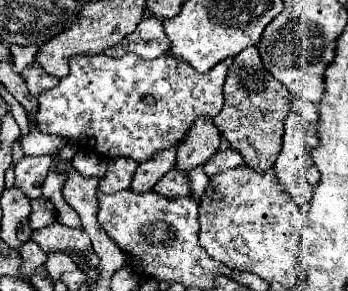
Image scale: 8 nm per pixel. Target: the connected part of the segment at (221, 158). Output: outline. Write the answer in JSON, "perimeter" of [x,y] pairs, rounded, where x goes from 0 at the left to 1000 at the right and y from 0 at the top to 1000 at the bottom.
{"perimeter":[[[655,509],[655,515],[626,515],[592,564],[586,564],[586,584],[598,605],[615,605],[649,577],[678,577],[701,564],[695,536],[684,536],[684,522],[672,522],[672,509]]]}

